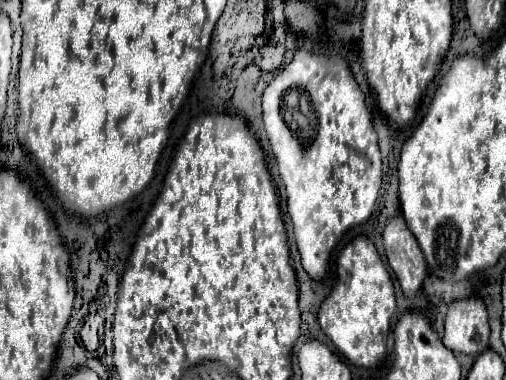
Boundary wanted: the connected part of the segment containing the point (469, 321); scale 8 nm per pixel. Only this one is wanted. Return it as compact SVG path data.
M470 296L448 304L442 338L446 348L478 356L488 348L488 336L490 326L482 298Z

